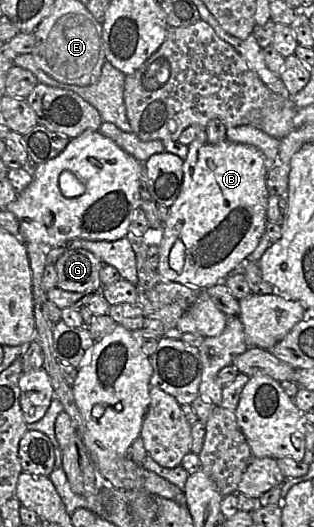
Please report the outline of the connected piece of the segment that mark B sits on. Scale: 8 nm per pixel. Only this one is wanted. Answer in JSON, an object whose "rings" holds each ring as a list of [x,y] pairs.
{"rings":[[[228,140],[219,144],[192,141],[183,162],[180,193],[162,229],[158,274],[204,290],[237,272],[266,232],[267,175],[267,160],[254,146]]]}

